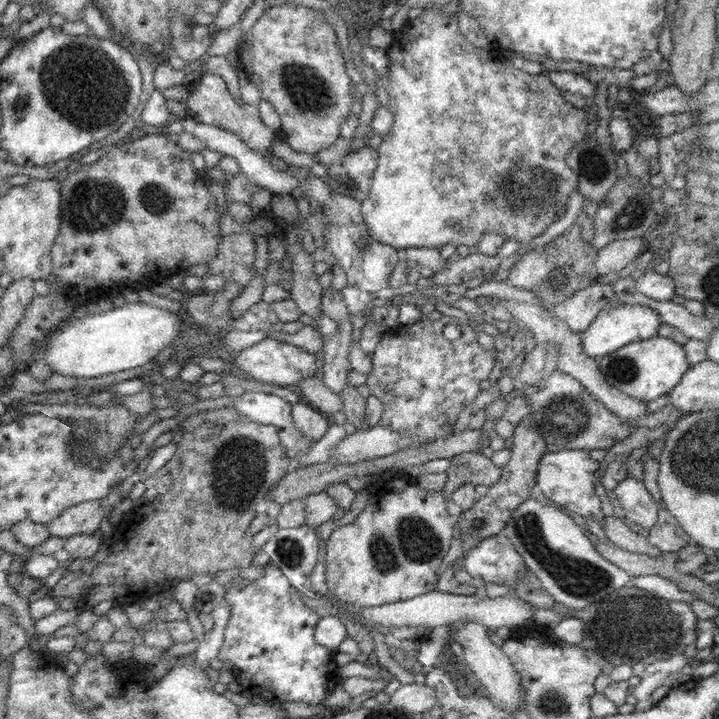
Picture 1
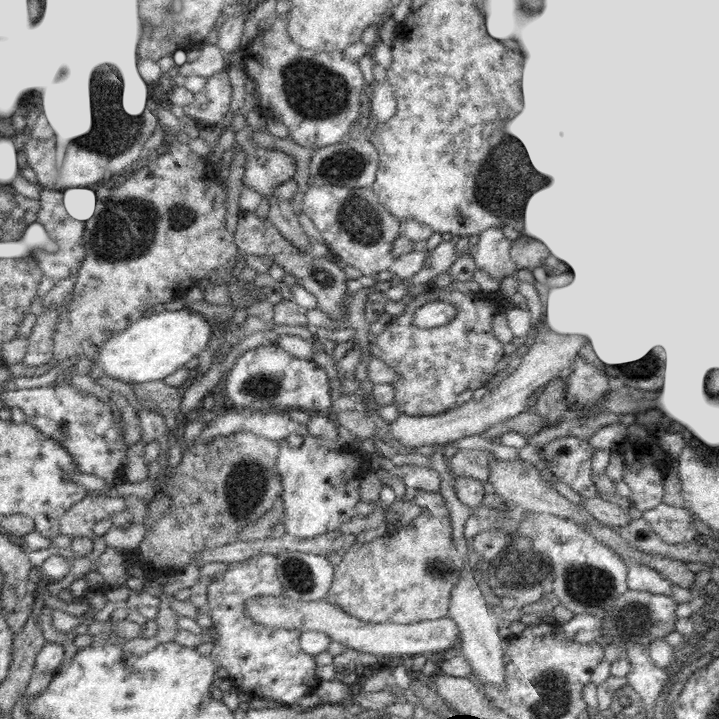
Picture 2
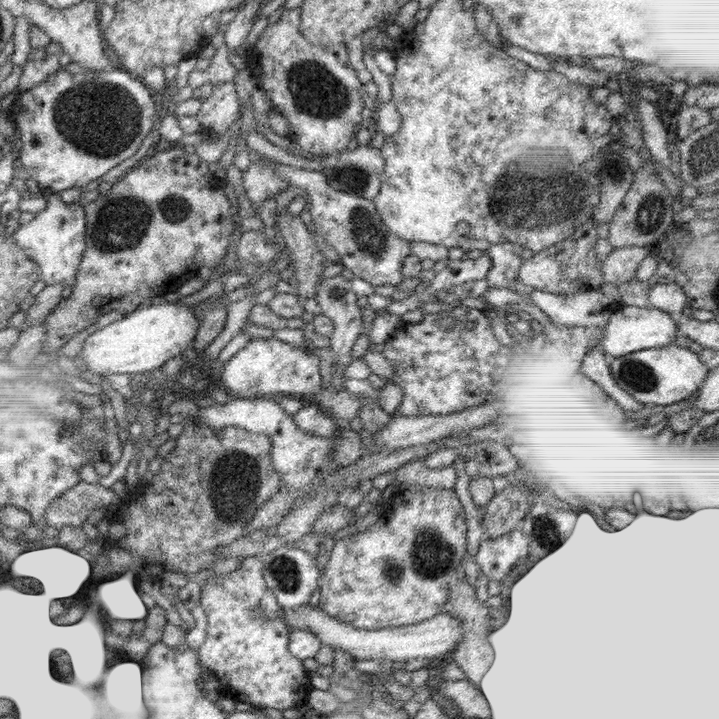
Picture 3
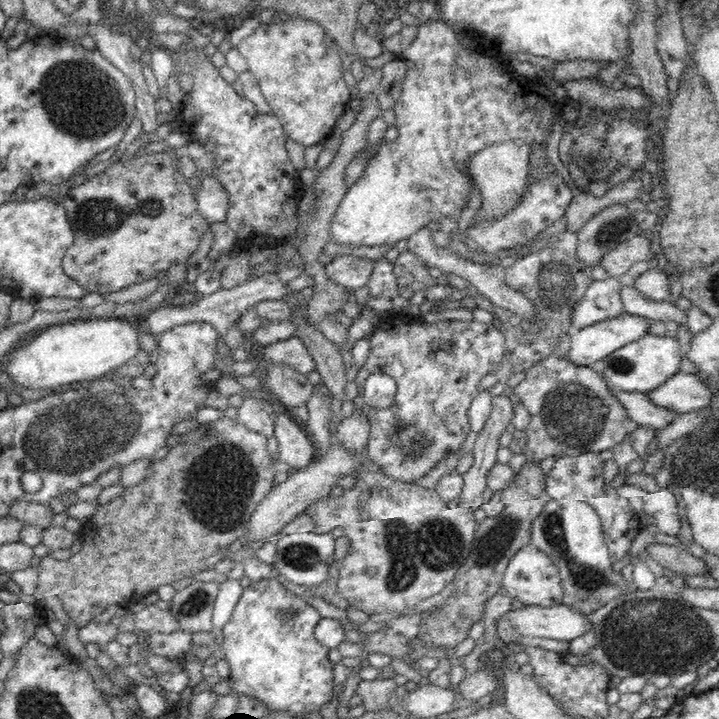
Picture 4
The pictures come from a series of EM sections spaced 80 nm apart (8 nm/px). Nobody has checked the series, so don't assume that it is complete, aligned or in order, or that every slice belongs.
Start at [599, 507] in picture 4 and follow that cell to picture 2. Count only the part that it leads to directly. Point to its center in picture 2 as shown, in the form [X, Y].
[568, 458]

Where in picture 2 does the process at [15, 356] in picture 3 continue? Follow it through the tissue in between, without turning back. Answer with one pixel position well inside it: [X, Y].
[39, 343]

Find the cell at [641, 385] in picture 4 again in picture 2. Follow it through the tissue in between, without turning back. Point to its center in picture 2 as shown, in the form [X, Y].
[653, 361]

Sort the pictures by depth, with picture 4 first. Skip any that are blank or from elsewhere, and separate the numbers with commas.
4, 1, 3, 2

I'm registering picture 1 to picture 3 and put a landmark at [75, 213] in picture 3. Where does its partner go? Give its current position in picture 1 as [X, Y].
[51, 190]

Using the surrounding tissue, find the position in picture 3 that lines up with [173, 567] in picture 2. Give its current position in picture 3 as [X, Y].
[165, 562]

